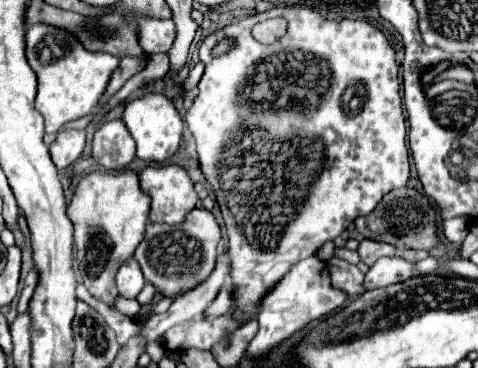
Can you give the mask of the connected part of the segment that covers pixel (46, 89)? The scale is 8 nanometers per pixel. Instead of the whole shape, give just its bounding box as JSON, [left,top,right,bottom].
[25,24,119,132]

